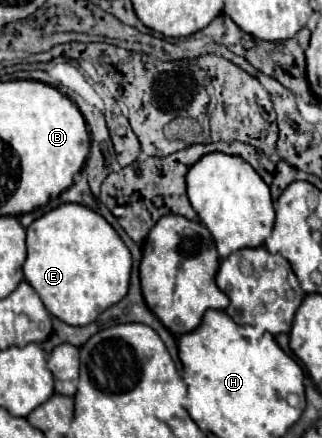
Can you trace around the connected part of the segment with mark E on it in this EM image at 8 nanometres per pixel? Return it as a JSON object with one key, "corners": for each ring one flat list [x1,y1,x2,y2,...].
{"corners":[[63,203,27,227,25,281,39,293,47,311,69,325,87,325,121,301,129,289,131,253,115,229,79,203]]}

